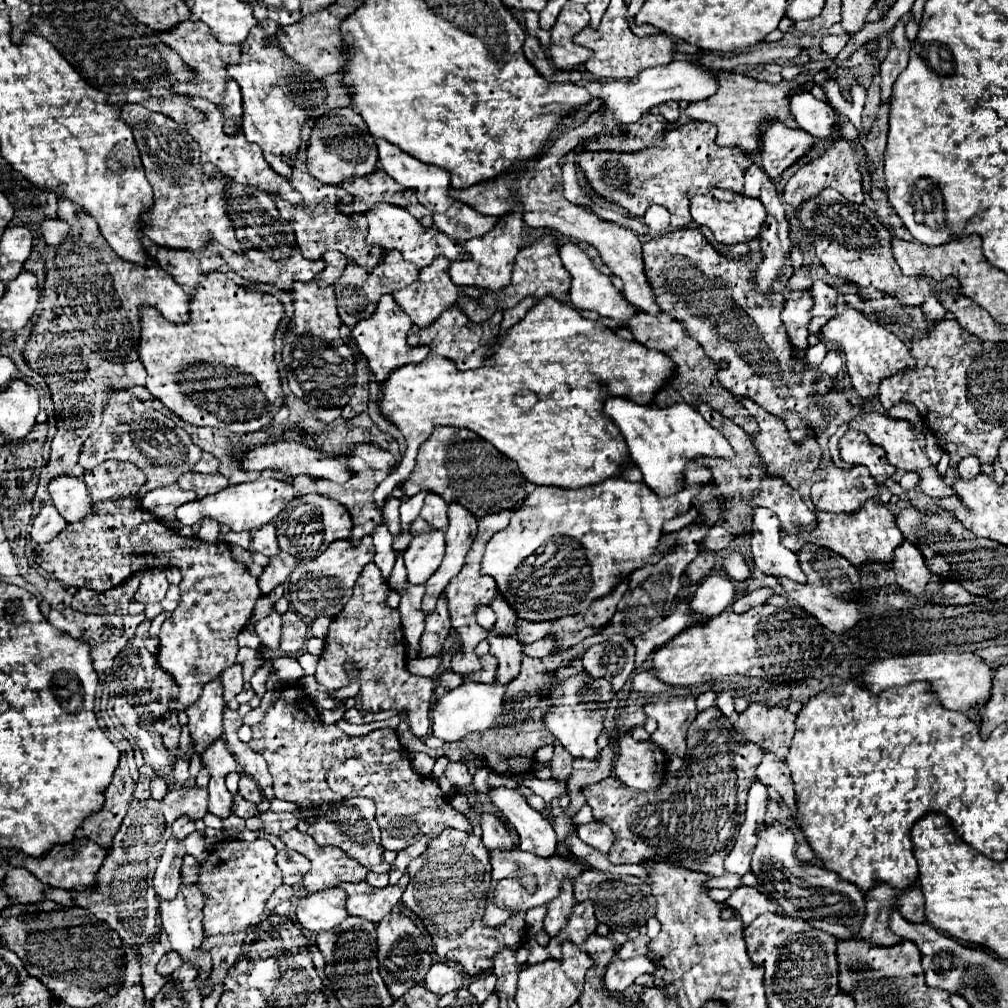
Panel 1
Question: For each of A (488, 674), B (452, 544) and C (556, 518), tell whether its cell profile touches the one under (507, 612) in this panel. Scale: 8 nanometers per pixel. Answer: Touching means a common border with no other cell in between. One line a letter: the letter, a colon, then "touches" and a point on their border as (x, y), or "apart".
A: apart
B: apart
C: touches (509, 604)

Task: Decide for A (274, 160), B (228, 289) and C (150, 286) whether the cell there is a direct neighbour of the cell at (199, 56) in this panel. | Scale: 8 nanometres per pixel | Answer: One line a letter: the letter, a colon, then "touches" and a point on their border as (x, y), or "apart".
A: touches (234, 63)
B: apart
C: apart

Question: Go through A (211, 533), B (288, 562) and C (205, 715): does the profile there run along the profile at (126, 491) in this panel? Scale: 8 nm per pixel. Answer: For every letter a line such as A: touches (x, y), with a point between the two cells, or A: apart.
A: touches (206, 540)
B: touches (259, 587)
C: touches (202, 690)

